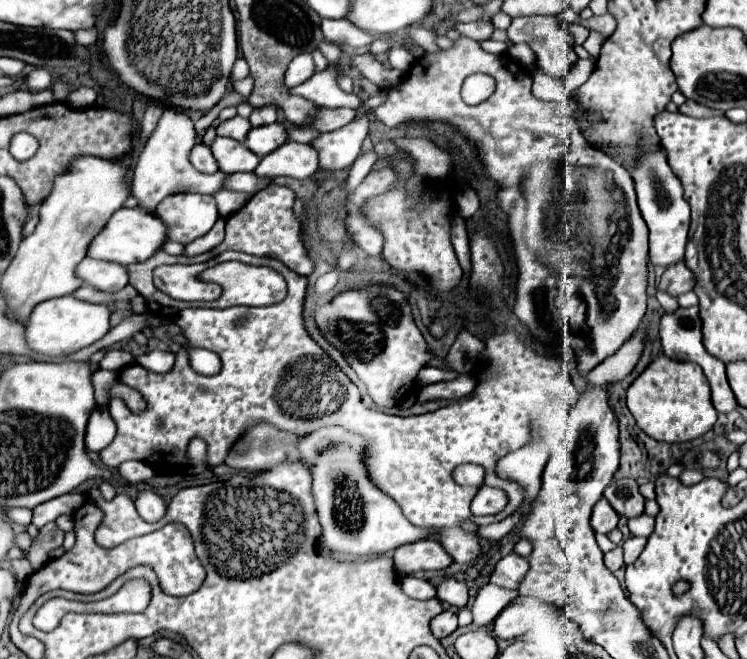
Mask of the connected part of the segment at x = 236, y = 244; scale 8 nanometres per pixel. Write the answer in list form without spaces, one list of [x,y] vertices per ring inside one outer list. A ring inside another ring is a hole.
[[[270,184],[268,188],[256,192],[252,200],[242,208],[242,212],[236,212],[230,218],[226,218],[226,238],[222,240],[222,244],[218,244],[208,254],[198,256],[200,258],[198,262],[206,262],[224,250],[240,250],[254,256],[276,258],[296,274],[308,276],[312,272],[310,258],[300,240],[300,220],[292,212],[292,200],[294,200],[294,192],[290,188],[276,184]]]

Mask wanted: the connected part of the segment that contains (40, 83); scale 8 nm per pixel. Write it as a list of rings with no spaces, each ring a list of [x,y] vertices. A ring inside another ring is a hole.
[[[32,68],[26,76],[28,90],[46,90],[52,84],[52,74],[46,68]]]

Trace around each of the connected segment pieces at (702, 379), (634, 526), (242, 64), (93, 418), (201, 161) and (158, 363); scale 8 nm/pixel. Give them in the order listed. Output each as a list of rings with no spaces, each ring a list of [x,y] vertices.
[[[660,354],[654,362],[650,362],[650,366],[632,382],[632,386],[628,388],[628,410],[632,412],[632,416],[636,418],[636,424],[654,440],[662,440],[662,442],[688,442],[694,440],[702,434],[706,434],[714,422],[716,422],[716,410],[712,406],[710,400],[710,386],[708,380],[702,372],[702,368],[694,362],[680,362],[680,360],[672,360],[664,354]]]
[[[642,514],[642,516],[634,518],[634,520],[628,520],[628,528],[630,528],[630,532],[632,532],[634,536],[644,536],[644,538],[648,538],[650,532],[654,530],[654,518]]]
[[[238,58],[236,64],[234,64],[234,70],[232,70],[232,84],[238,82],[238,80],[244,80],[248,74],[250,74],[250,70],[248,70],[246,60],[244,58]]]
[[[98,406],[88,420],[86,448],[92,452],[100,452],[114,440],[114,436],[116,436],[116,422],[112,420],[106,406]]]
[[[196,144],[192,148],[190,162],[198,172],[204,172],[204,174],[214,174],[218,170],[216,160],[214,160],[214,156],[212,156],[212,152],[210,152],[210,148],[206,144]]]
[[[152,350],[152,352],[138,356],[136,364],[144,366],[146,370],[152,370],[152,372],[168,372],[174,364],[174,354],[164,352],[164,350]]]

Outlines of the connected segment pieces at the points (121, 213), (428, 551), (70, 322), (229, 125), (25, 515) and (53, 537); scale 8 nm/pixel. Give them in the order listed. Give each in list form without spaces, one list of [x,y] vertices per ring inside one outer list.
[[[120,208],[112,214],[108,224],[102,228],[102,232],[90,242],[86,256],[96,260],[108,260],[122,266],[144,262],[152,252],[160,250],[162,242],[166,240],[166,226],[160,222],[158,216],[142,210],[142,208]]]
[[[426,538],[396,548],[394,564],[398,572],[410,574],[418,570],[444,570],[452,564],[452,558],[446,554],[438,540]]]
[[[74,296],[44,300],[28,316],[24,338],[26,338],[28,348],[36,354],[46,354],[50,358],[68,356],[68,354],[100,340],[110,330],[108,316],[110,316],[108,306],[88,304],[88,302],[82,302],[82,300],[76,300]]]
[[[234,116],[232,120],[226,120],[226,122],[220,122],[220,126],[216,128],[216,134],[218,136],[228,136],[228,138],[234,138],[238,142],[244,142],[248,130],[250,130],[250,122],[246,118],[240,118],[240,116]]]
[[[14,508],[14,510],[4,510],[4,516],[6,516],[6,520],[10,520],[14,524],[26,526],[30,522],[32,512],[30,510],[24,510],[24,508]]]
[[[46,524],[38,536],[32,540],[32,546],[30,546],[30,552],[28,552],[28,560],[32,564],[34,571],[40,570],[50,558],[48,558],[48,552],[62,546],[62,540],[64,540],[64,532],[54,524]]]

